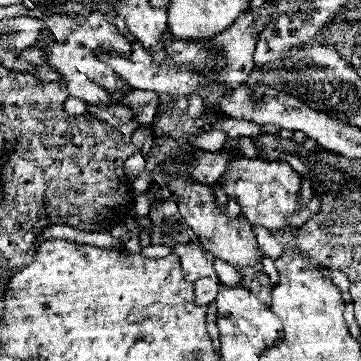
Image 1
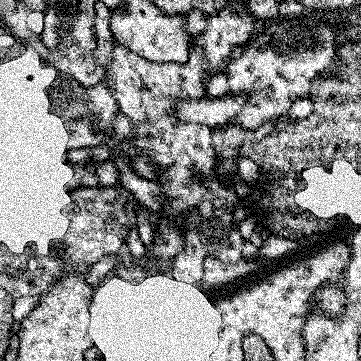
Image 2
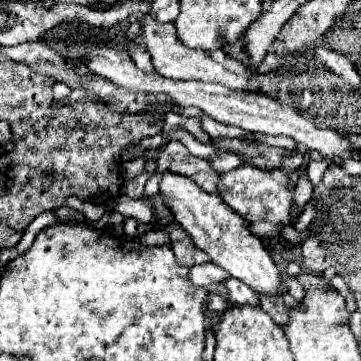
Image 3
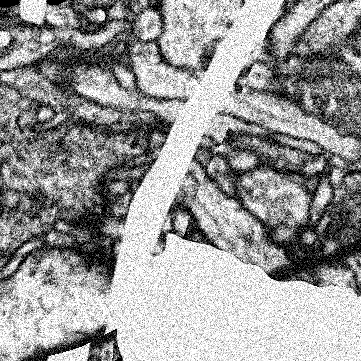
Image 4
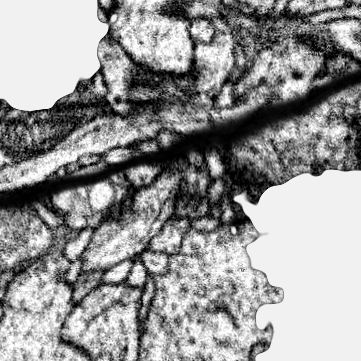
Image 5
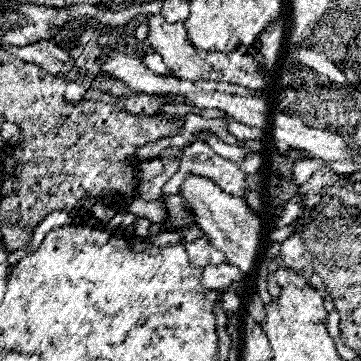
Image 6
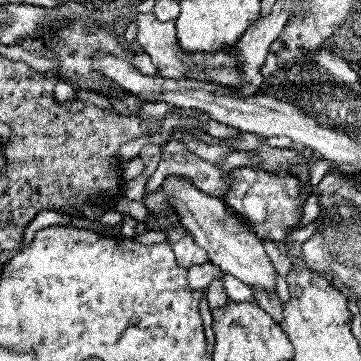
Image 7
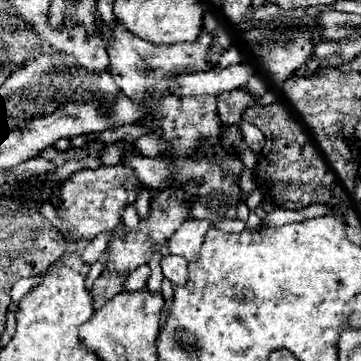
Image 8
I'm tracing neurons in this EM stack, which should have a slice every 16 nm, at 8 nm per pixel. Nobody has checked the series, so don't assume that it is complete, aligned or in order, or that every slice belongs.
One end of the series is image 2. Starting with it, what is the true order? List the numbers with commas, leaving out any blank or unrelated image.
2, 8, 1, 5, 7, 6, 3, 4

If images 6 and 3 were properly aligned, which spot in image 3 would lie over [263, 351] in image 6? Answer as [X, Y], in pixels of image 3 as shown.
[283, 352]

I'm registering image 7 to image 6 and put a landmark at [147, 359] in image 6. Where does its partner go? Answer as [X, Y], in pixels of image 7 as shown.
[140, 359]

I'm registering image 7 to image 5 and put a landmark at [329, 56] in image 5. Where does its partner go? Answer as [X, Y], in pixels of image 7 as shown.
[38, 39]

